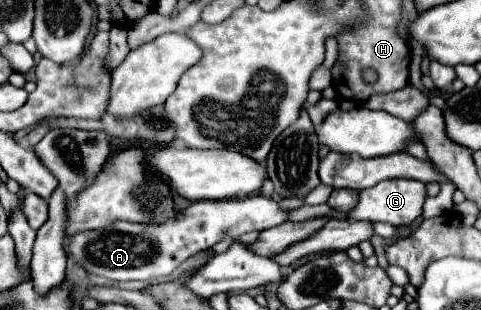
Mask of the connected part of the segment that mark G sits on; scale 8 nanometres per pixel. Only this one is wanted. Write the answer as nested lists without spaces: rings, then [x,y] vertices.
[[[396,178],[396,180],[384,180],[378,182],[372,188],[366,188],[360,192],[358,206],[348,212],[352,220],[368,220],[368,222],[388,222],[392,226],[406,226],[412,224],[422,214],[422,204],[426,200],[426,184]]]

